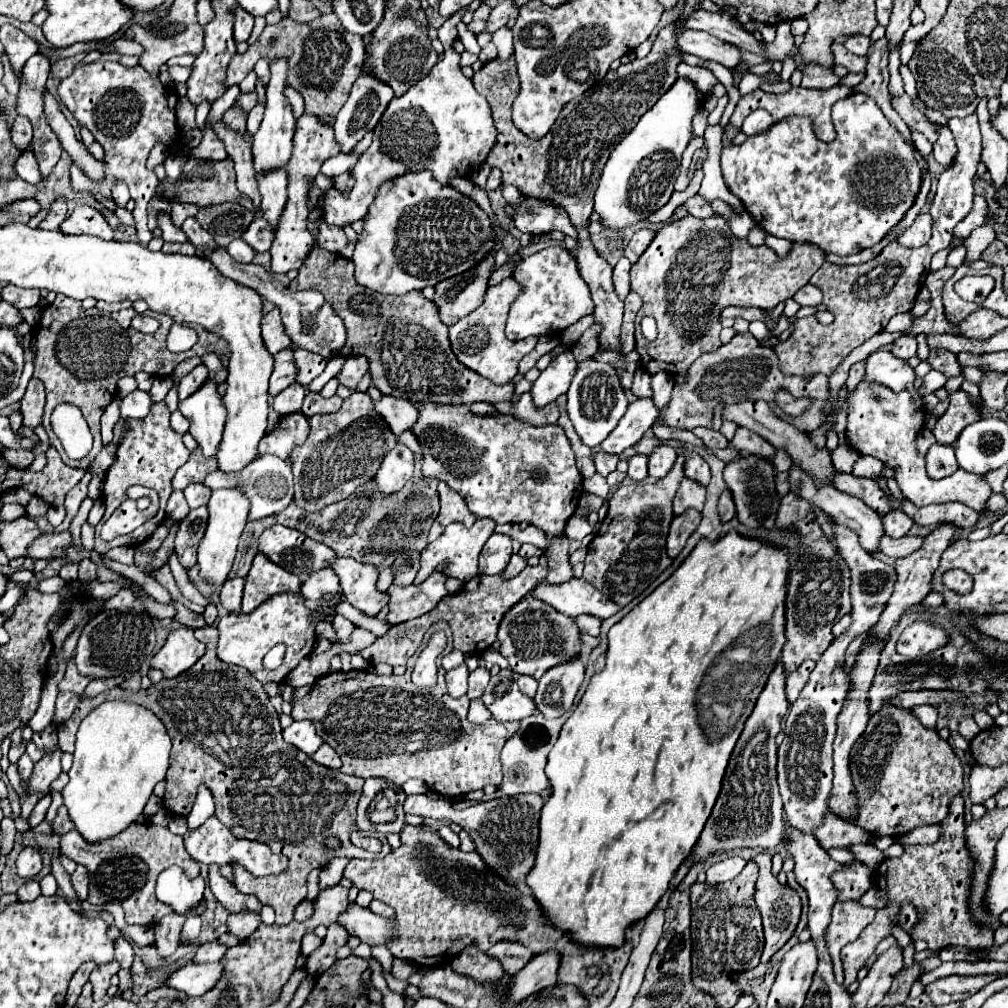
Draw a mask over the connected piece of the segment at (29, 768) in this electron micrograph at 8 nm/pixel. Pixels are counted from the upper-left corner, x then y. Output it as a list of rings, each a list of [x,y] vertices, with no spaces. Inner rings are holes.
[[[25,752],[18,762],[18,772],[22,777],[24,786],[27,785],[28,780],[32,774],[34,763],[30,756]]]

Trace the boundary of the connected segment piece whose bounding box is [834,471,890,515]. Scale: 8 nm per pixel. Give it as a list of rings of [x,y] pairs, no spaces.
[[[838,471],[838,479],[834,479],[836,487],[840,491],[846,491],[850,495],[860,497],[870,509],[878,511],[880,515],[890,511],[890,503],[886,499],[886,495],[882,493],[882,489],[878,487],[878,483],[874,479],[866,479],[866,477],[856,477],[852,473],[842,473]]]

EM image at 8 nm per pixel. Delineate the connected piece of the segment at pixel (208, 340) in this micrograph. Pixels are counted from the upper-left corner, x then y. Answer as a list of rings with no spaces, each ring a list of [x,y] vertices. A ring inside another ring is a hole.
[[[56,295],[56,299],[42,311],[42,319],[36,325],[34,341],[36,341],[36,359],[34,359],[34,377],[42,379],[46,385],[46,407],[44,407],[44,429],[50,435],[50,445],[58,449],[62,461],[70,467],[82,467],[86,469],[92,461],[92,457],[84,457],[80,461],[74,461],[66,455],[60,439],[54,435],[50,425],[50,413],[54,407],[62,401],[74,403],[80,407],[84,419],[90,425],[93,435],[92,451],[88,455],[96,455],[102,449],[102,437],[100,437],[100,415],[104,413],[104,407],[110,405],[112,399],[106,399],[106,395],[116,395],[116,385],[126,375],[136,375],[138,371],[146,371],[150,375],[170,375],[174,367],[188,357],[202,357],[204,353],[216,353],[226,355],[228,349],[226,343],[220,337],[214,337],[214,333],[208,333],[204,327],[198,327],[198,343],[186,351],[186,353],[170,353],[166,349],[166,335],[172,327],[172,319],[168,315],[158,315],[148,309],[148,315],[160,321],[160,327],[152,335],[138,333],[130,327],[130,319],[134,317],[134,309],[122,309],[118,313],[102,313],[96,307],[84,309],[80,301]]]

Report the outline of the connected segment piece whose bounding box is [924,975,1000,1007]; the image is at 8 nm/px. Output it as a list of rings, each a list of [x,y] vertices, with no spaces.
[[[948,975],[948,977],[942,977],[942,979],[928,983],[924,993],[938,1007],[938,1005],[968,999],[970,995],[980,991],[984,985],[988,985],[996,977],[1000,977],[1000,975],[976,975],[976,977],[972,977],[972,975]]]

